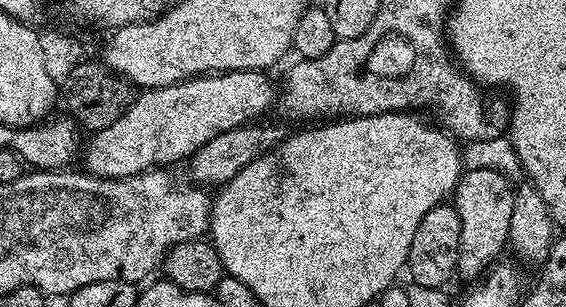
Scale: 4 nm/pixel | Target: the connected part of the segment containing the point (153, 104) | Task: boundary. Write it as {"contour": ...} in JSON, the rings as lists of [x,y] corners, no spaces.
{"contour":[[[256,70],[254,72],[217,72],[205,76],[194,76],[192,80],[182,80],[173,86],[161,86],[160,88],[148,88],[140,91],[135,97],[133,106],[129,106],[129,110],[125,110],[125,114],[121,114],[121,118],[117,118],[117,122],[113,122],[113,126],[105,126],[105,130],[94,133],[90,137],[91,141],[86,141],[85,151],[82,153],[82,167],[90,172],[93,176],[104,176],[105,178],[129,178],[133,174],[141,174],[149,172],[153,168],[161,168],[164,166],[175,166],[178,160],[194,157],[197,150],[201,150],[201,146],[205,146],[205,142],[209,142],[209,138],[217,138],[217,134],[225,134],[225,130],[233,130],[237,126],[248,122],[255,122],[260,119],[259,115],[266,110],[267,107],[274,105],[277,100],[276,85],[271,85],[271,80],[266,71]]]}

